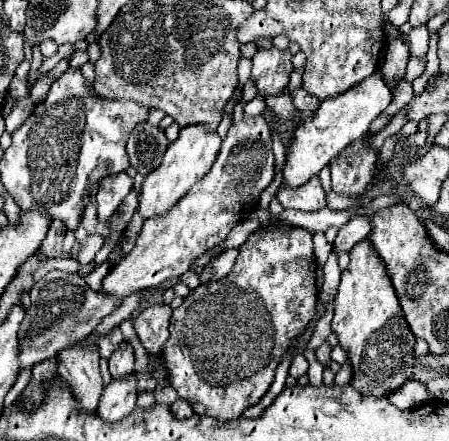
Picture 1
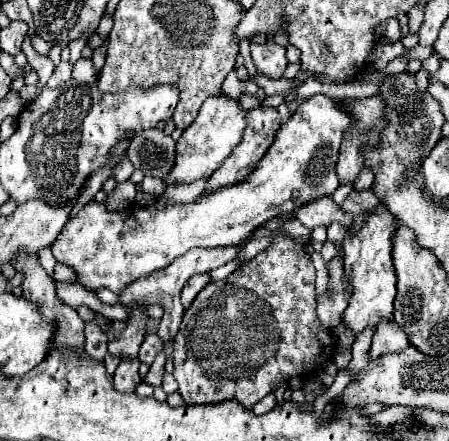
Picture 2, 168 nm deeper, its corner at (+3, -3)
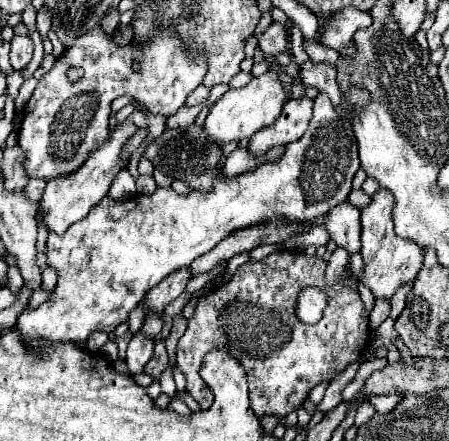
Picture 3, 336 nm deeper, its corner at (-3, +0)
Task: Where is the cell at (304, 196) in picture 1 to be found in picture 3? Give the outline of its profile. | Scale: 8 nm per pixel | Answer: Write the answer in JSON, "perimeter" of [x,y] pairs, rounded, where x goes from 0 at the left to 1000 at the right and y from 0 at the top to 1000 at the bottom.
{"perimeter":[[[762,458],[744,467],[744,476],[726,485],[722,512],[753,558],[771,562],[775,571],[802,567],[802,476],[784,463]]]}

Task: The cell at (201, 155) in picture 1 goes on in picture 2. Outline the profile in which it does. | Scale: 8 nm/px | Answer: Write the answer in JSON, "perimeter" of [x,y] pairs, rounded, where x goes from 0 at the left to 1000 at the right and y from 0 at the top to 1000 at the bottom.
{"perimeter":[[[503,215],[463,220],[450,234],[432,279],[405,302],[405,311],[396,320],[396,338],[392,338],[392,374],[388,374],[383,392],[365,406],[365,415],[370,420],[379,420],[379,415],[419,420],[445,401],[468,401],[499,370],[508,347],[517,347],[526,324],[539,315],[543,293],[552,283],[548,256],[552,256],[552,247],[543,247],[535,238],[535,224],[517,224]]]}

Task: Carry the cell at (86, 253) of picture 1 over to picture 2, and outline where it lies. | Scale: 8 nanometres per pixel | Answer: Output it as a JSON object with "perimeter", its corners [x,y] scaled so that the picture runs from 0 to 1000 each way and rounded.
{"perimeter":[[[125,596],[120,605],[120,624],[116,624],[120,637],[147,637],[147,642],[169,642],[169,619],[143,601],[143,596]]]}

